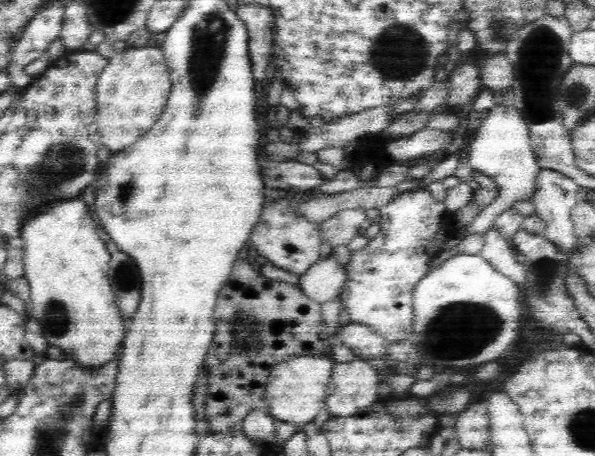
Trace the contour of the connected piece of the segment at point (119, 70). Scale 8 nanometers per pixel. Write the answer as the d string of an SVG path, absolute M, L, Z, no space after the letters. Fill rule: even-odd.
M130 47L113 55L99 75L95 95L98 103L96 121L102 143L114 153L136 143L162 115L170 91L170 72L158 47Z

